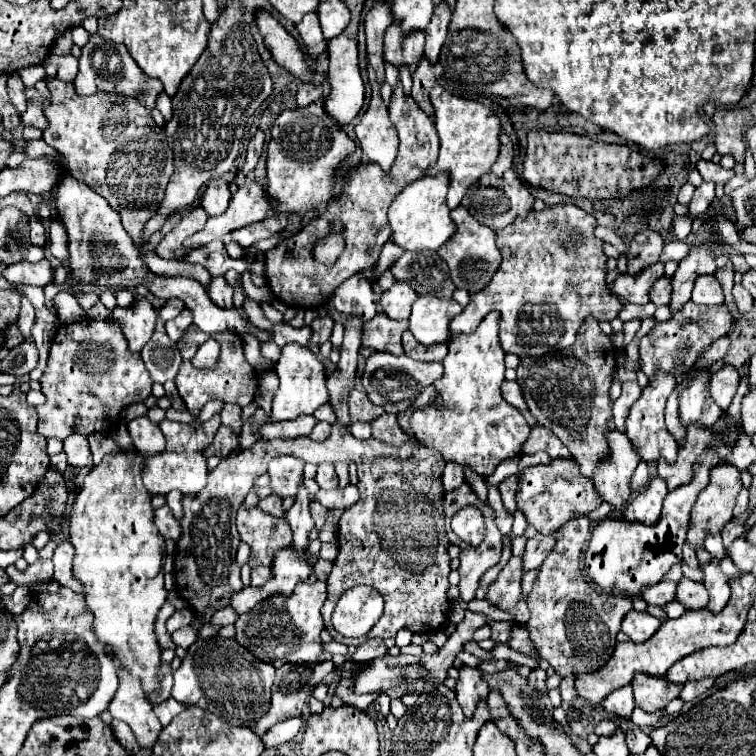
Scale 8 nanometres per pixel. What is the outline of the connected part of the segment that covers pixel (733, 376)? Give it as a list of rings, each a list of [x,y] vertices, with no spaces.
[[[725,365],[723,369],[719,369],[713,375],[713,379],[709,383],[709,393],[723,411],[729,409],[729,405],[737,393],[739,383],[741,383],[741,373],[733,365]]]

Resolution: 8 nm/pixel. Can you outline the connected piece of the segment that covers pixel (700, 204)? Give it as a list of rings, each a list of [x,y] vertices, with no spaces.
[[[701,183],[695,193],[693,193],[693,199],[689,203],[689,215],[699,215],[703,211],[707,211],[707,207],[711,205],[715,197],[715,185],[713,183]]]

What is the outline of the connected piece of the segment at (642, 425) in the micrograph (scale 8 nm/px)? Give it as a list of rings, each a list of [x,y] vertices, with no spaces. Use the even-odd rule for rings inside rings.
[[[659,369],[659,373],[655,373],[655,377],[649,379],[649,385],[641,391],[641,397],[639,397],[639,399],[633,403],[633,407],[629,409],[627,431],[625,431],[625,433],[627,433],[629,439],[637,445],[641,459],[647,461],[647,463],[657,461],[659,457],[663,457],[663,459],[667,459],[669,463],[673,463],[675,457],[677,457],[679,445],[677,445],[677,441],[671,437],[671,433],[667,431],[665,419],[663,419],[667,397],[669,397],[671,391],[675,389],[675,385],[677,385],[677,379],[671,377],[671,373],[663,373],[663,371]]]

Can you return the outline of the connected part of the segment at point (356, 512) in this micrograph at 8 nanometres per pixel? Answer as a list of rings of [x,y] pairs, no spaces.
[[[419,445],[415,449],[415,457],[407,457],[407,461],[399,461],[399,457],[375,457],[375,461],[359,461],[357,465],[357,477],[359,477],[359,501],[345,509],[343,517],[339,519],[339,555],[333,561],[333,569],[327,577],[327,601],[321,609],[327,631],[333,635],[333,623],[331,613],[335,609],[335,603],[339,601],[341,593],[347,587],[355,585],[371,585],[377,591],[381,591],[385,599],[385,615],[387,621],[377,621],[373,629],[363,639],[373,637],[395,637],[399,629],[409,629],[413,633],[427,633],[435,631],[447,621],[449,613],[449,599],[447,599],[447,587],[449,587],[449,539],[445,535],[445,517],[443,517],[443,485],[441,485],[441,473],[443,473],[443,457],[435,453],[435,449],[427,445]]]

